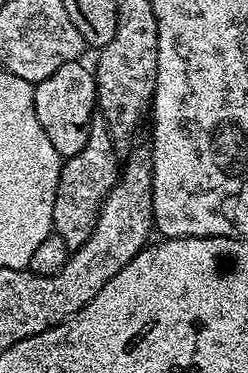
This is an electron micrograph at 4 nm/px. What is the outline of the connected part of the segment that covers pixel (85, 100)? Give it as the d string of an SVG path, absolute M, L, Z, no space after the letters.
M83 61L66 63L61 65L61 69L49 73L45 81L34 84L35 88L35 108L37 109L37 121L41 123L41 129L45 129L45 137L49 137L53 149L63 159L73 157L73 153L81 153L85 149L85 141L89 141L91 132L91 120L97 115L97 100L95 98L95 77L90 66L87 67Z

